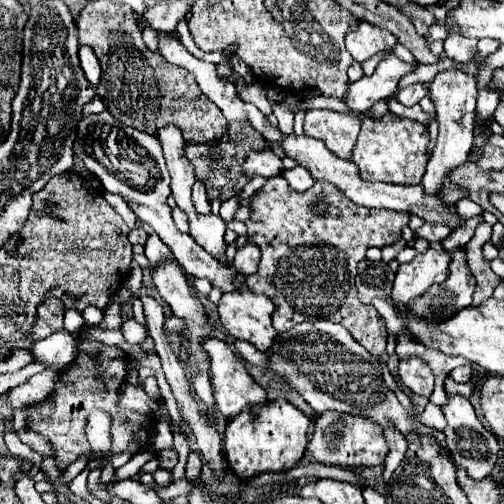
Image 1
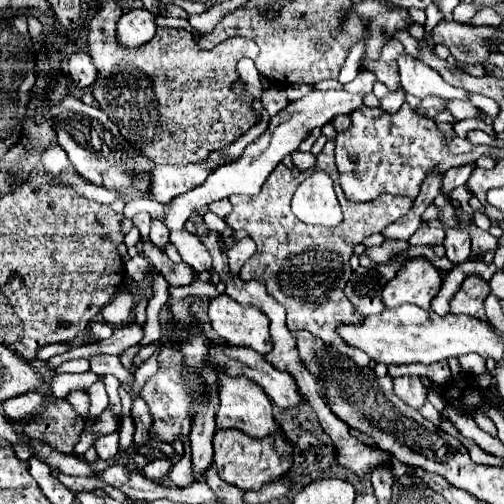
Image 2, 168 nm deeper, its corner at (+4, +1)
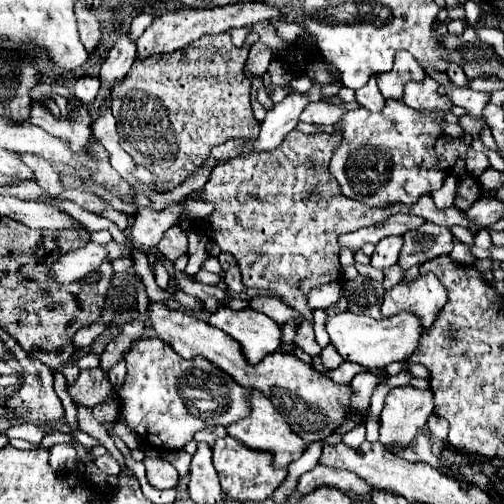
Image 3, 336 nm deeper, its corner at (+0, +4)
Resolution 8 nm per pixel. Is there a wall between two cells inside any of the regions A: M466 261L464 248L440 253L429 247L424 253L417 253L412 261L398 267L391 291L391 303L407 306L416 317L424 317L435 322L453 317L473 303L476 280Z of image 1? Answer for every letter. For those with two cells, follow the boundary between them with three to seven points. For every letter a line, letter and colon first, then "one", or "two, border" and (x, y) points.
A: two, border (449, 252), (447, 278), (417, 296), (407, 306)

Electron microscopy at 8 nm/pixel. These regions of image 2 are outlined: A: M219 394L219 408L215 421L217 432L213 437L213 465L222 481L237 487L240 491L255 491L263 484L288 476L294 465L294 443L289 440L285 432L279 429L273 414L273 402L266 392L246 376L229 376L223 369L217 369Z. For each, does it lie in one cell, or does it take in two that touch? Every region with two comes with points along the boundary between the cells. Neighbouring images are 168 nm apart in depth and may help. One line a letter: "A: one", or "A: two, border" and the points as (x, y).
A: two, border (278, 428), (276, 431), (265, 436), (253, 436), (236, 428), (217, 429)

